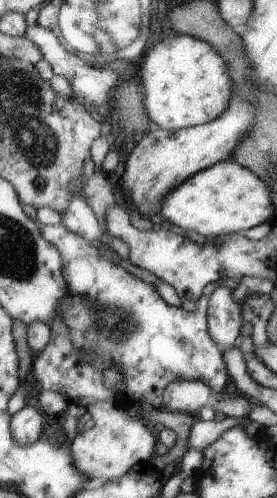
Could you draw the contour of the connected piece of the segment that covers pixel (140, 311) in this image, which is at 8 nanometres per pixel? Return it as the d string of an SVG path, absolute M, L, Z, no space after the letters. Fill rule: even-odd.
M64 223L38 224L38 228L40 234L60 253L67 299L61 302L59 311L52 315L49 341L32 359L31 369L32 374L36 376L36 388L58 392L66 396L69 404L85 408L96 401L113 401L122 410L135 402L148 402L154 409L162 409L162 374L170 372L182 381L200 381L213 393L221 395L220 390L224 388L224 382L228 380L229 374L225 369L222 352L207 329L207 292L195 300L193 311L184 310L179 306L173 307L156 292L153 284L140 280L120 265L101 257L98 249L92 246L90 241L70 232ZM87 351L93 353L93 359L81 360L81 356L84 357ZM110 367L116 367L121 372L121 379L113 385L105 385L103 372Z

